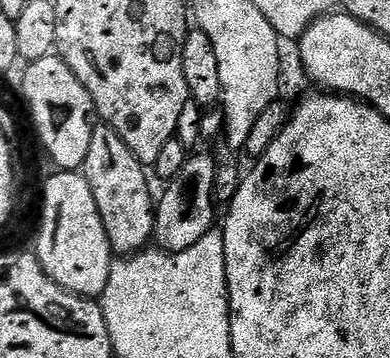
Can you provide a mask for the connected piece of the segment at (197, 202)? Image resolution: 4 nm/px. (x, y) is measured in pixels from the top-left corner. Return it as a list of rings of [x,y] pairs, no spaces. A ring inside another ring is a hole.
[[[186,162],[182,171],[168,180],[166,189],[155,203],[153,216],[153,239],[160,250],[167,252],[191,249],[209,231],[214,230],[213,203],[215,204],[215,177],[218,164]]]

